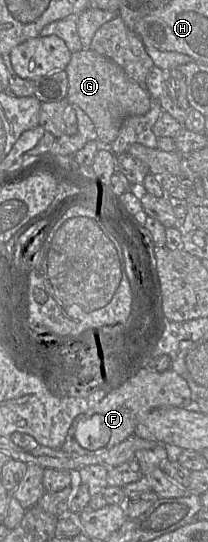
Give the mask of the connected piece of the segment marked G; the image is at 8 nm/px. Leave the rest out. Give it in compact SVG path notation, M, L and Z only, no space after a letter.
M85 48L85 49L82 49L78 52L72 53L71 59L70 59L69 63L67 64L65 71L66 71L67 78L68 78L68 91L67 91L66 99L71 105L79 106L92 120L95 130L96 130L96 133L97 133L97 137L98 137L97 140L99 141L101 146L109 147L110 144L117 138L121 124L125 118L127 118L129 116L144 115L151 108L152 97L149 94L148 90L146 88L141 87L136 81L134 81L133 79L128 77L126 75L126 73L123 71L123 69L121 69L112 60L106 58L103 55L100 55L99 53L95 52L94 50L91 50L89 48Z

